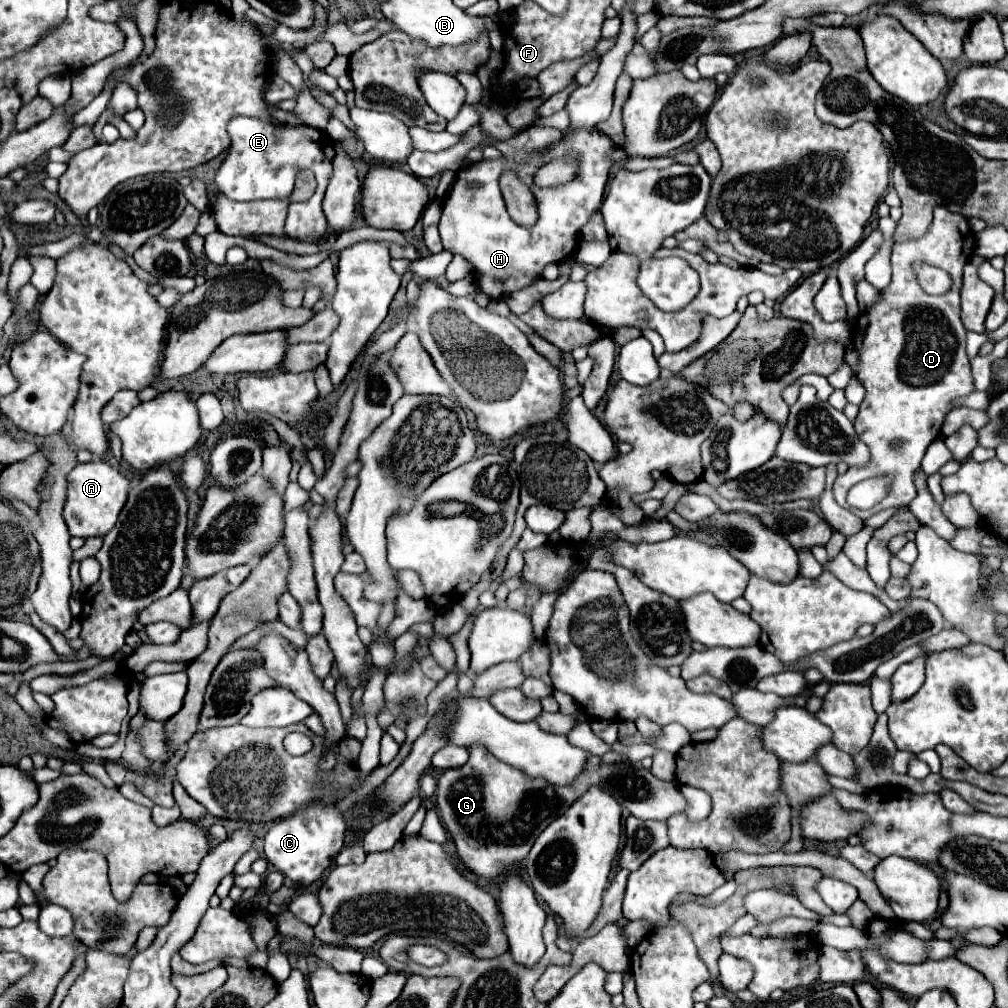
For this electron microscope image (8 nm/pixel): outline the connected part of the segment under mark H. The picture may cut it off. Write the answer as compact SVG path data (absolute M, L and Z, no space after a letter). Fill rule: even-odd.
M594 128L576 132L576 136L568 136L568 132L564 132L564 144L556 144L556 148L552 148L552 156L532 156L528 164L518 164L512 158L480 160L458 172L458 178L444 202L438 228L444 248L454 254L462 254L468 262L472 262L478 276L478 292L486 294L488 298L512 294L538 280L546 264L560 264L574 254L582 226L602 204L608 170L612 166L608 150L612 148L614 144ZM556 156L578 156L578 178L564 184L564 188L538 188L532 180L536 170ZM504 170L516 172L538 202L538 220L528 230L518 226L506 212L498 186L498 178ZM472 182L478 182L480 188L470 188Z

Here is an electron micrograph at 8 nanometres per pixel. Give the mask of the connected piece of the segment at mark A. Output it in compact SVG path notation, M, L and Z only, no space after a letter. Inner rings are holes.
M104 460L76 464L76 468L68 476L68 500L64 508L64 520L70 530L70 536L90 538L108 534L114 528L116 518L126 504L128 488L130 480Z

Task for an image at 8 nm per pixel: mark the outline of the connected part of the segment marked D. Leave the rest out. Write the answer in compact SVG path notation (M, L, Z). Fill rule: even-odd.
M944 206L934 208L934 220L928 228L928 232L916 240L906 240L900 244L894 244L892 250L892 282L880 292L880 302L876 302L870 310L860 314L860 318L854 324L854 346L860 356L860 366L856 372L856 378L866 388L866 396L860 404L860 412L854 420L854 430L858 438L868 446L870 460L862 468L850 468L844 476L838 476L834 482L834 498L836 502L854 512L858 518L866 520L880 510L886 508L898 508L908 506L912 498L916 496L916 488L912 484L912 476L916 468L920 468L922 456L926 448L940 436L942 422L946 414L950 412L952 400L966 396L974 392L972 376L970 376L970 362L966 356L966 328L960 320L960 288L962 288L963 268L974 255L975 235L970 230L968 220L958 213L951 212ZM914 264L930 264L936 268L946 270L954 284L948 294L942 296L930 296L924 294L922 286L918 284ZM874 476L892 476L892 488L888 498L882 500L882 504L874 506L872 510L856 510L848 506L846 494L848 490L864 478Z

